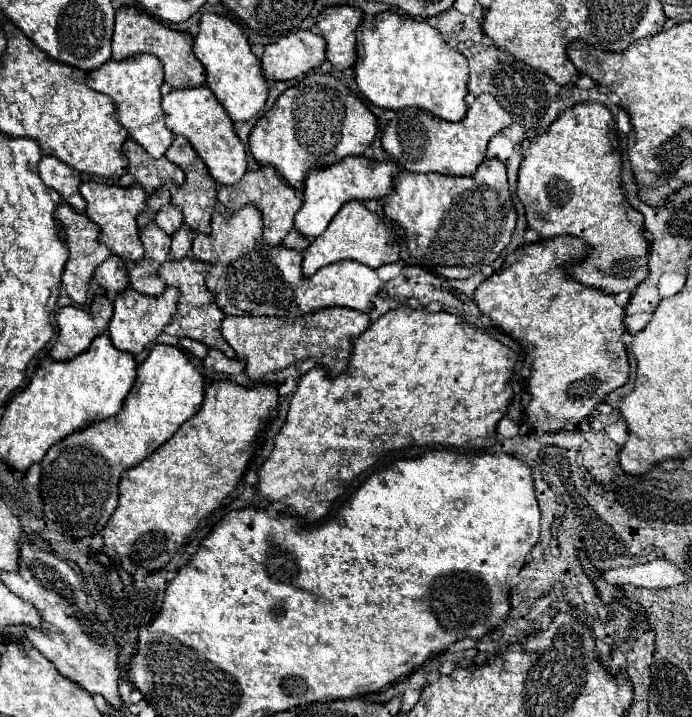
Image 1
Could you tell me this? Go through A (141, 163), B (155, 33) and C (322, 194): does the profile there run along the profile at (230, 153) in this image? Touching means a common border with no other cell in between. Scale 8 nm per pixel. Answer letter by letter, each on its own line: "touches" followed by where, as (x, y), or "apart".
A: apart
B: touches (189, 87)
C: apart

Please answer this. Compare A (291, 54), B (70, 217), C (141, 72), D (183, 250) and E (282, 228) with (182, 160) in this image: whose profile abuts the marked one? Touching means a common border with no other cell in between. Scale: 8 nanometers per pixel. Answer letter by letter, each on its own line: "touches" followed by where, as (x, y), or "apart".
A: apart
B: apart
C: touches (169, 145)
D: touches (189, 227)
E: touches (220, 201)

